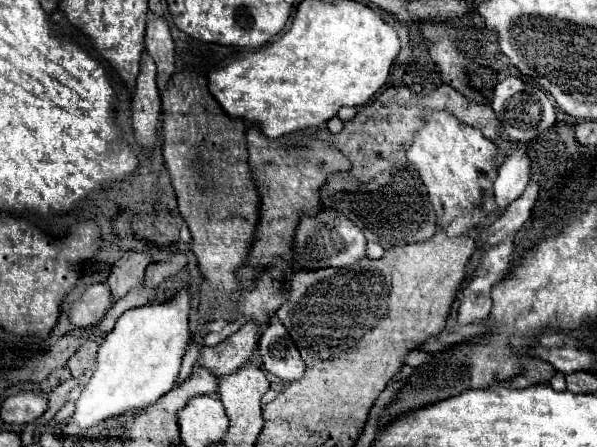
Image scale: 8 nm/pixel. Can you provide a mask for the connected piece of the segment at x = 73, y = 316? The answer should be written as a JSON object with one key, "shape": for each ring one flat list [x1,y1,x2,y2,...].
{"shape":[[93,284,69,306,69,322,77,328,95,326,109,308,109,288,105,284]]}

